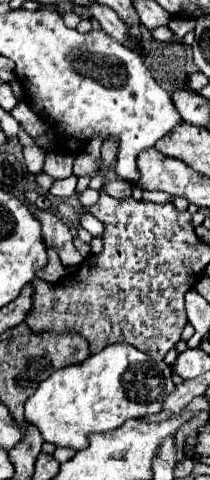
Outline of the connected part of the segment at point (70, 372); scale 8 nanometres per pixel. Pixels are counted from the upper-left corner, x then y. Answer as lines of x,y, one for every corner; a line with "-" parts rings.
114,343
92,353
82,363
62,367
44,379
24,403
24,417
36,425
42,439
56,447
84,449
88,435
118,429
126,419
144,417
162,409
160,397
174,391
172,369
164,361
150,361
146,353
128,343

